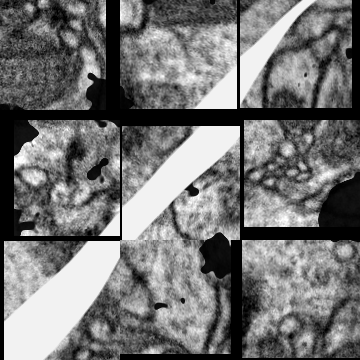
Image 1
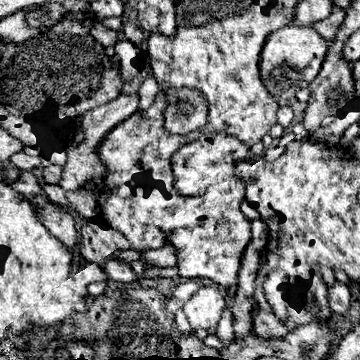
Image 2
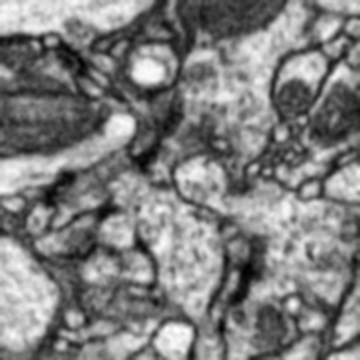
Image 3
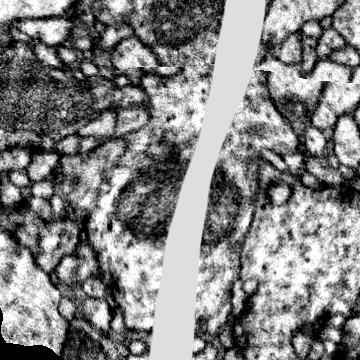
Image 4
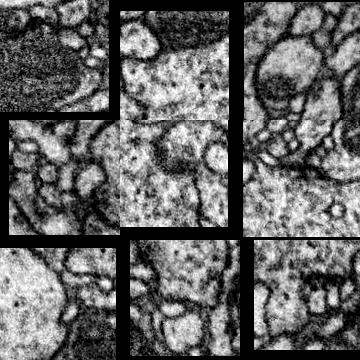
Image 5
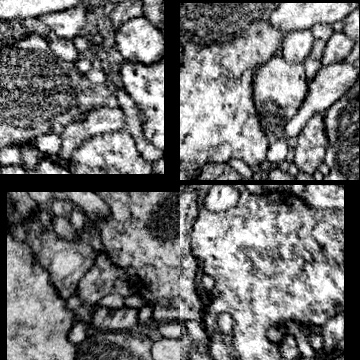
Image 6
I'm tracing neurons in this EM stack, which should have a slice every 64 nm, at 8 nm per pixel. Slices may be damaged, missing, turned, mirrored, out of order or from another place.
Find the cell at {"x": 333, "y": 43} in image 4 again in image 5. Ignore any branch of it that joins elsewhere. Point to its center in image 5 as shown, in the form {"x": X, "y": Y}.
{"x": 355, "y": 17}

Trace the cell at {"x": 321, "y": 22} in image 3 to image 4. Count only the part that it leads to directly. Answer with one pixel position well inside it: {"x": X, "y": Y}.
{"x": 291, "y": 52}

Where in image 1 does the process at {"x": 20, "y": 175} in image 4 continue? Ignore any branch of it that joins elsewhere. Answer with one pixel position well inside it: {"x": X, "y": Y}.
{"x": 36, "y": 178}

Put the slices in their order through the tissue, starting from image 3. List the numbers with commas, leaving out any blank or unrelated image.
3, 1, 2, 5, 6, 4

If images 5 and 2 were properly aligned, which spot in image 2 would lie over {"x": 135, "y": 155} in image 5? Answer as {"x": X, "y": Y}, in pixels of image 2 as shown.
{"x": 158, "y": 170}

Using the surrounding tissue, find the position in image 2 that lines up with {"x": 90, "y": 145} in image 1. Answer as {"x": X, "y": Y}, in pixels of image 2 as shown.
{"x": 94, "y": 133}

